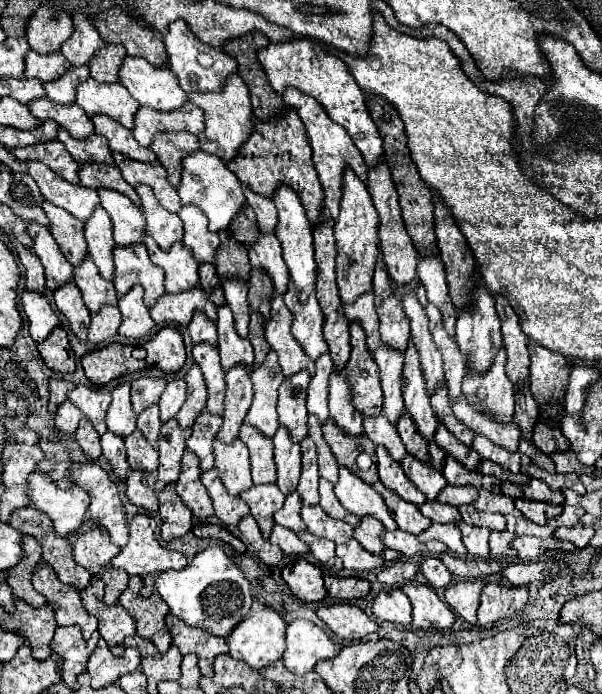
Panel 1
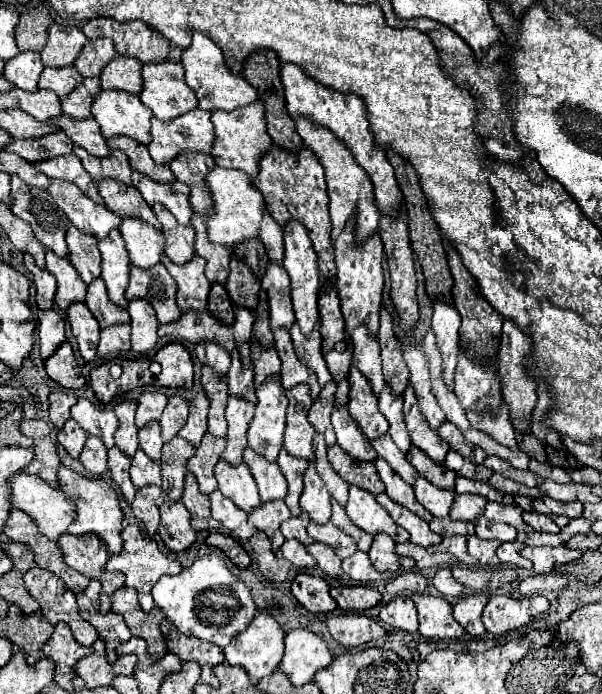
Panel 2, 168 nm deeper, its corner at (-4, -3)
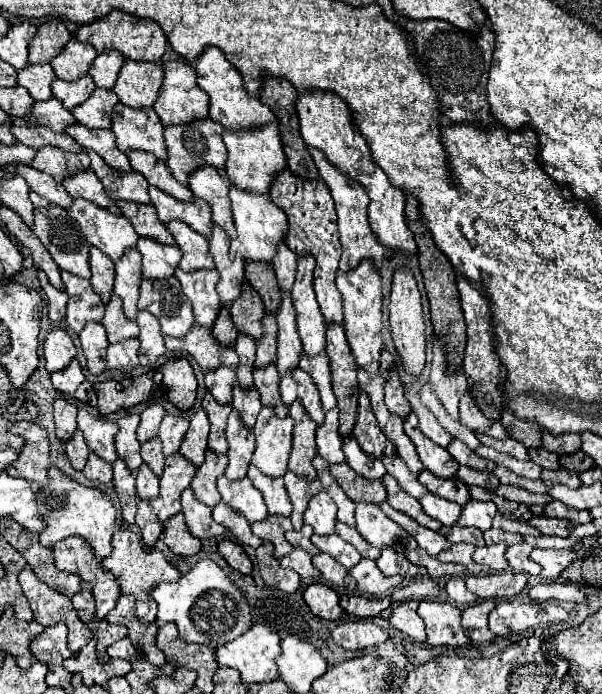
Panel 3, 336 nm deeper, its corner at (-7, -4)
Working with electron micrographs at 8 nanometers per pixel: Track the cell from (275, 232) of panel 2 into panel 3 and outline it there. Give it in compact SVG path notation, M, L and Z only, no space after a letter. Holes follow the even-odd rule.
M279 243L277 245L277 255L273 257L273 269L275 269L275 275L277 275L279 287L283 291L291 291L295 271L297 271L295 261L297 261L297 255L285 243Z

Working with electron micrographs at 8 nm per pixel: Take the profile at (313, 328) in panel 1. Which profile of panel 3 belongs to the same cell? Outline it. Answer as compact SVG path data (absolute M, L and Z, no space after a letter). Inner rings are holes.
M325 353L321 355L315 355L315 357L309 357L309 355L301 355L301 361L299 361L299 367L303 371L307 371L319 393L321 393L321 403L323 403L323 411L329 411L331 407L337 405L337 399L335 399L335 393L333 393L333 387L331 387L331 369L329 369L329 359Z

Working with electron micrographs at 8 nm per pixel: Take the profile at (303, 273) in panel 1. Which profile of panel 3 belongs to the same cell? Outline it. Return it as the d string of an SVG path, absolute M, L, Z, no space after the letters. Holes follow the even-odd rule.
M303 255L297 259L297 277L291 289L293 305L297 311L297 329L303 341L303 351L307 355L317 355L325 351L325 319L319 311L315 291L311 287L315 271L315 259Z

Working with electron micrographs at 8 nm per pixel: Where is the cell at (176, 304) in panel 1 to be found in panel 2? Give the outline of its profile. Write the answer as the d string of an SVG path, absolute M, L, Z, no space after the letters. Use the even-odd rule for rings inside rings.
M184 312L178 322L164 324L158 328L158 336L162 342L166 340L186 340L190 344L200 342L216 342L224 346L224 350L234 348L232 330L222 326L214 316L208 312Z

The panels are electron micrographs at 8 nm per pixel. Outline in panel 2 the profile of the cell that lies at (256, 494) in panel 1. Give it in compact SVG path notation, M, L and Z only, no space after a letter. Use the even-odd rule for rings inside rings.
M276 500L276 502L266 502L260 508L256 508L254 512L250 512L248 522L270 538L272 550L276 552L284 544L284 536L280 532L280 522L284 522L288 518L290 518L290 510L284 504L284 500Z

